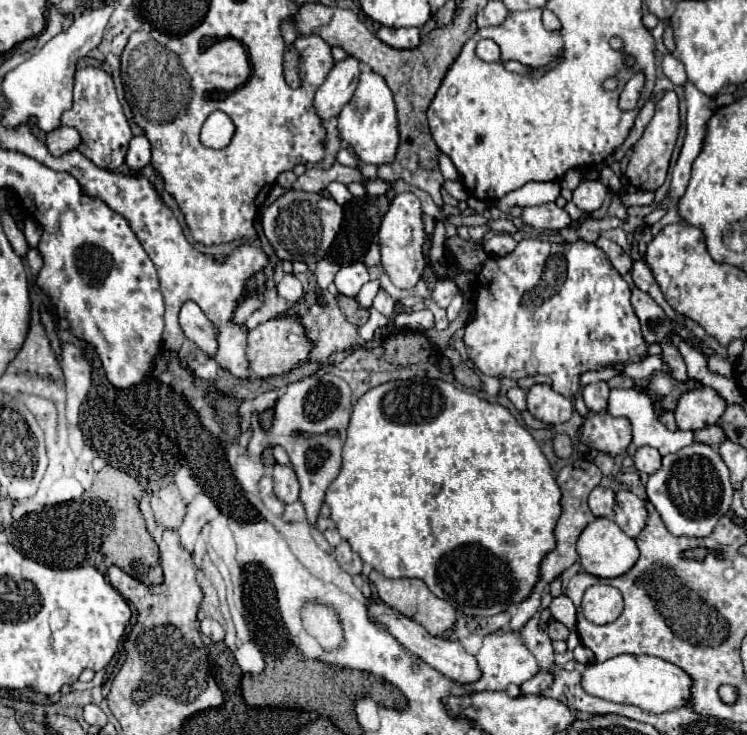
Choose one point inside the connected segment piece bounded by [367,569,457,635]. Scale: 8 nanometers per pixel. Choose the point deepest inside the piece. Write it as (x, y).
(410, 597)

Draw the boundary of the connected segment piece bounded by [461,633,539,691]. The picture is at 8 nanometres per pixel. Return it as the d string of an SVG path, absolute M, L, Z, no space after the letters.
M507 633L507 635L487 635L485 643L481 647L481 651L475 655L477 663L483 671L483 677L477 683L469 683L469 685L461 685L463 691L495 691L495 689L503 689L509 683L521 685L523 681L531 679L539 667L535 657L531 655L531 651L519 641L519 637L515 633Z

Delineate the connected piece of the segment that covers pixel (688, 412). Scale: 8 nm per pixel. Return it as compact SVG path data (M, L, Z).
M711 387L687 391L677 401L675 423L679 429L697 431L707 425L715 425L721 419L725 407L727 403Z

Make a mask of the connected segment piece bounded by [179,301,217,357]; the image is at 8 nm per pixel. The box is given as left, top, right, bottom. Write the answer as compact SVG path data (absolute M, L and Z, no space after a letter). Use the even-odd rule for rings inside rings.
M185 301L179 311L179 321L185 337L191 339L201 351L213 357L217 351L217 337L211 329L211 321L205 317L199 305L193 301Z

